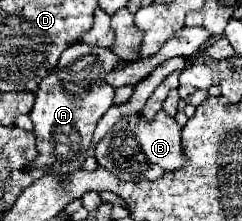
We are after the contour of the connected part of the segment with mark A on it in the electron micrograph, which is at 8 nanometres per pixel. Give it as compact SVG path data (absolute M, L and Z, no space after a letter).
M75 42L61 54L55 70L43 78L41 90L35 94L33 110L29 112L35 126L39 156L25 172L45 168L51 176L67 176L83 168L95 126L113 104L115 88L107 84L105 76L117 62L119 58L111 50L85 42Z

